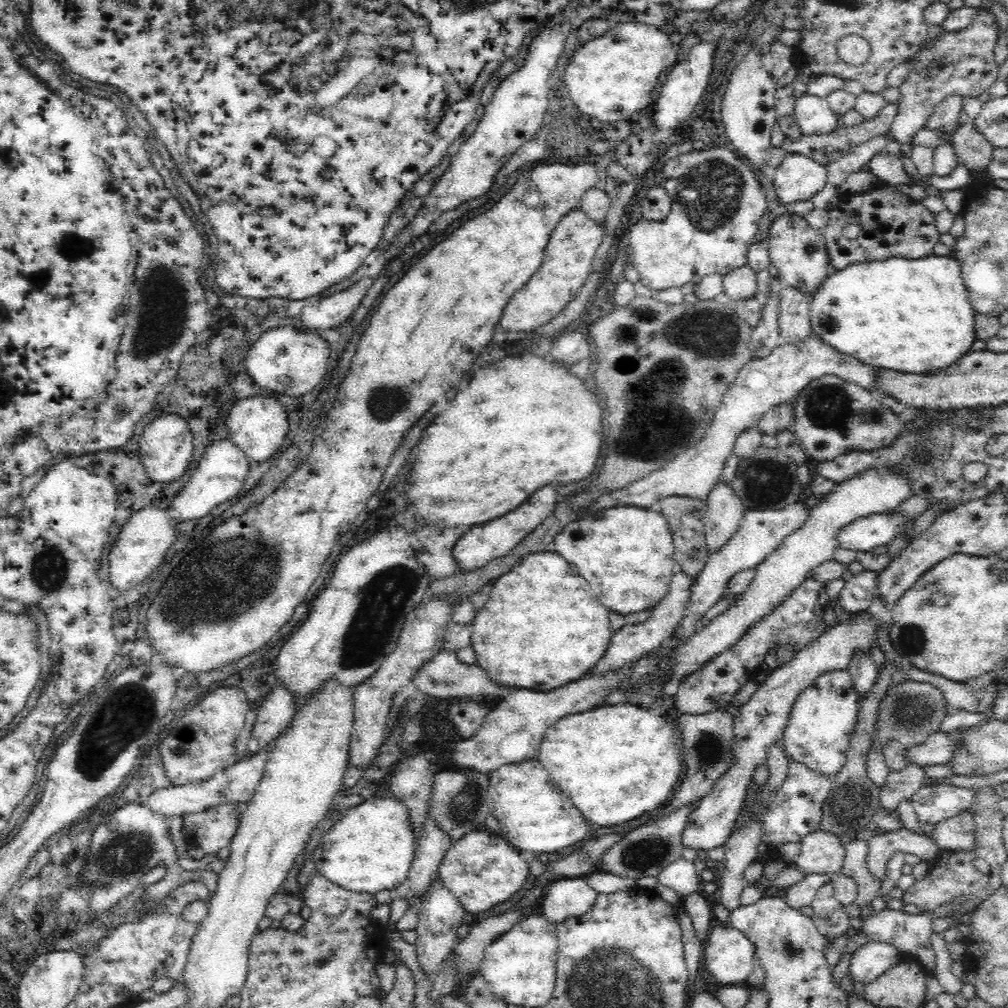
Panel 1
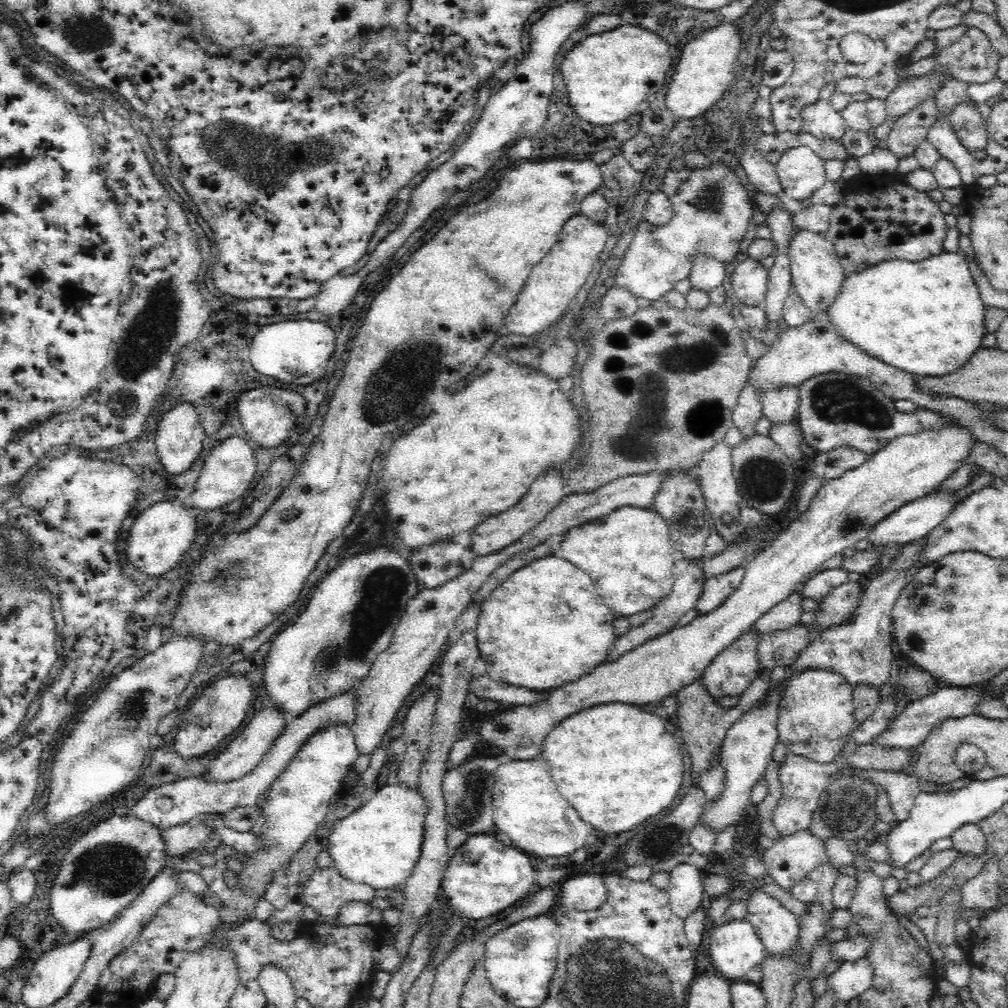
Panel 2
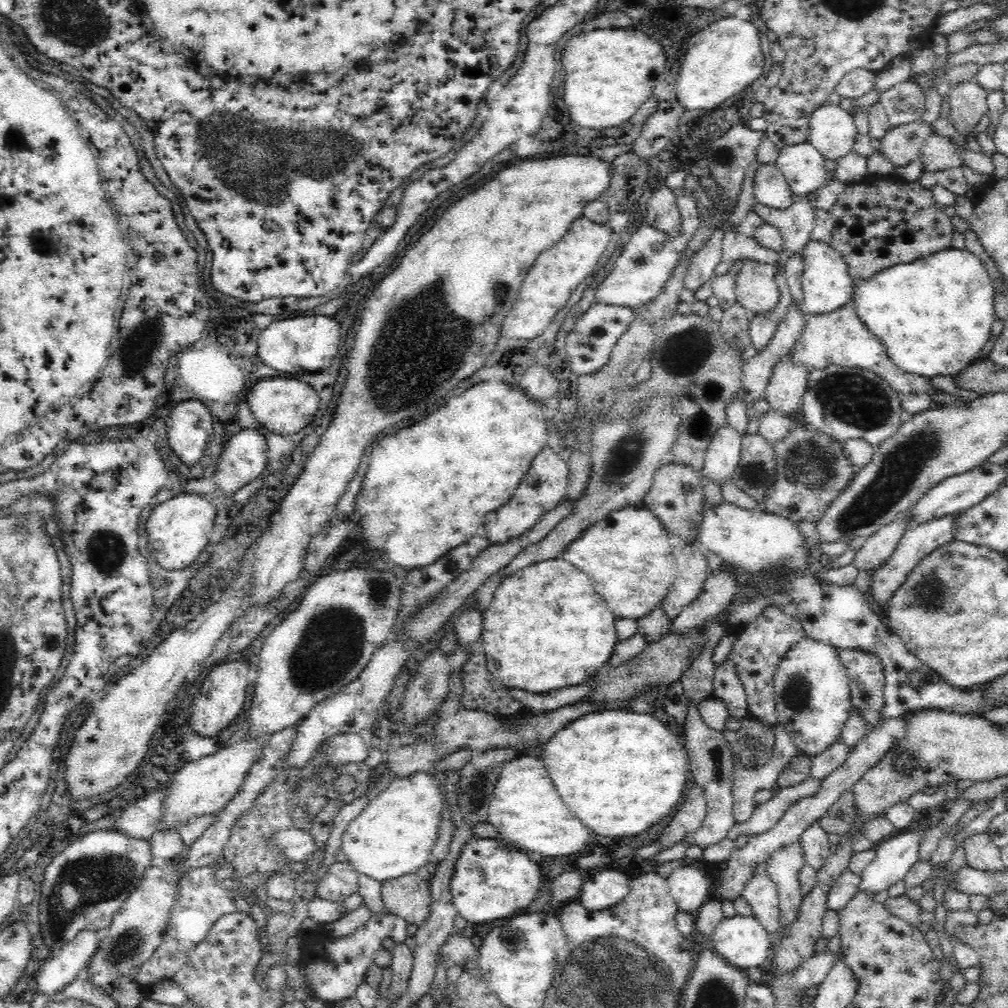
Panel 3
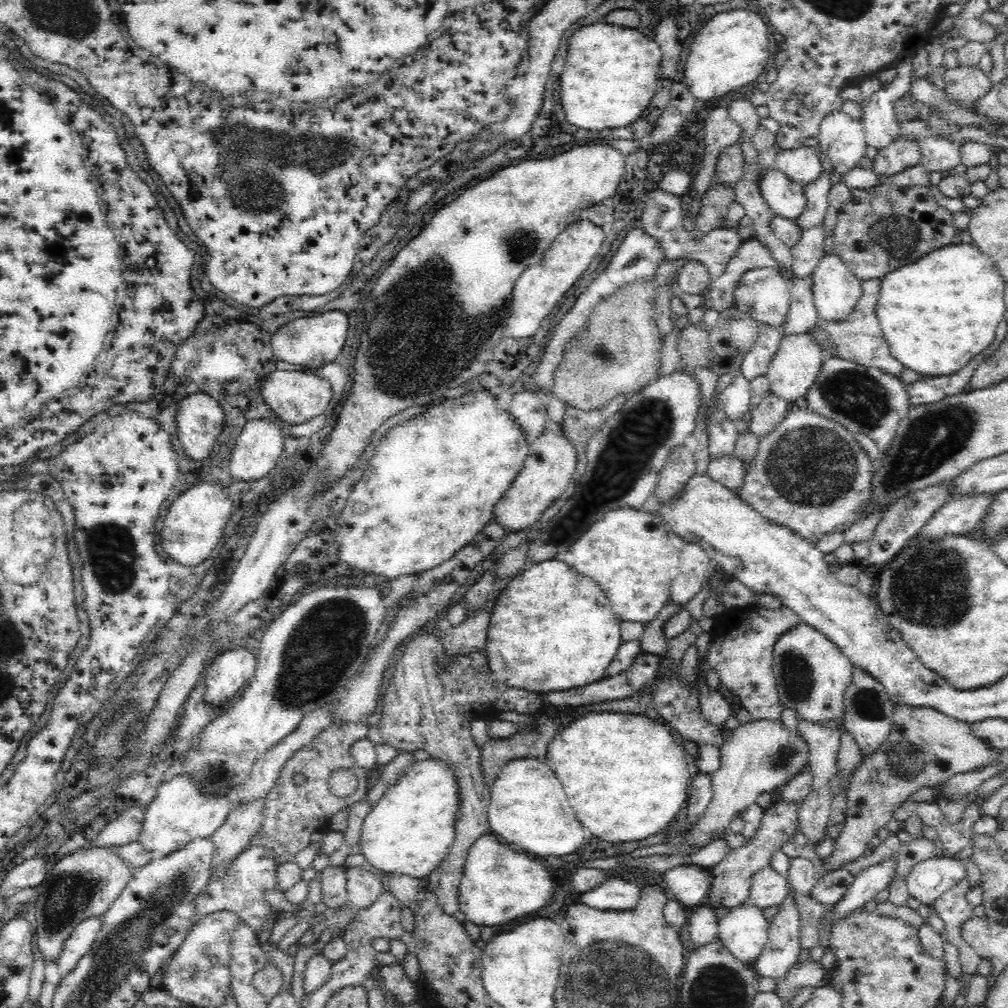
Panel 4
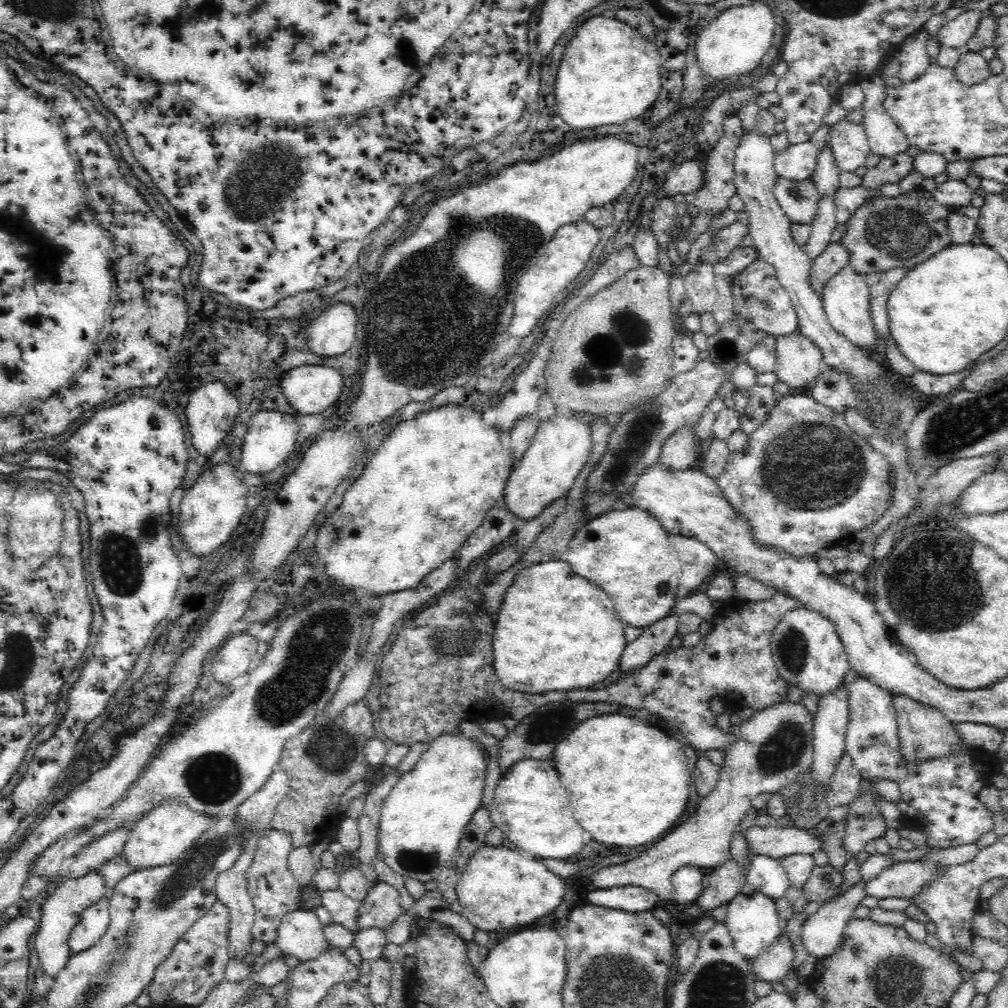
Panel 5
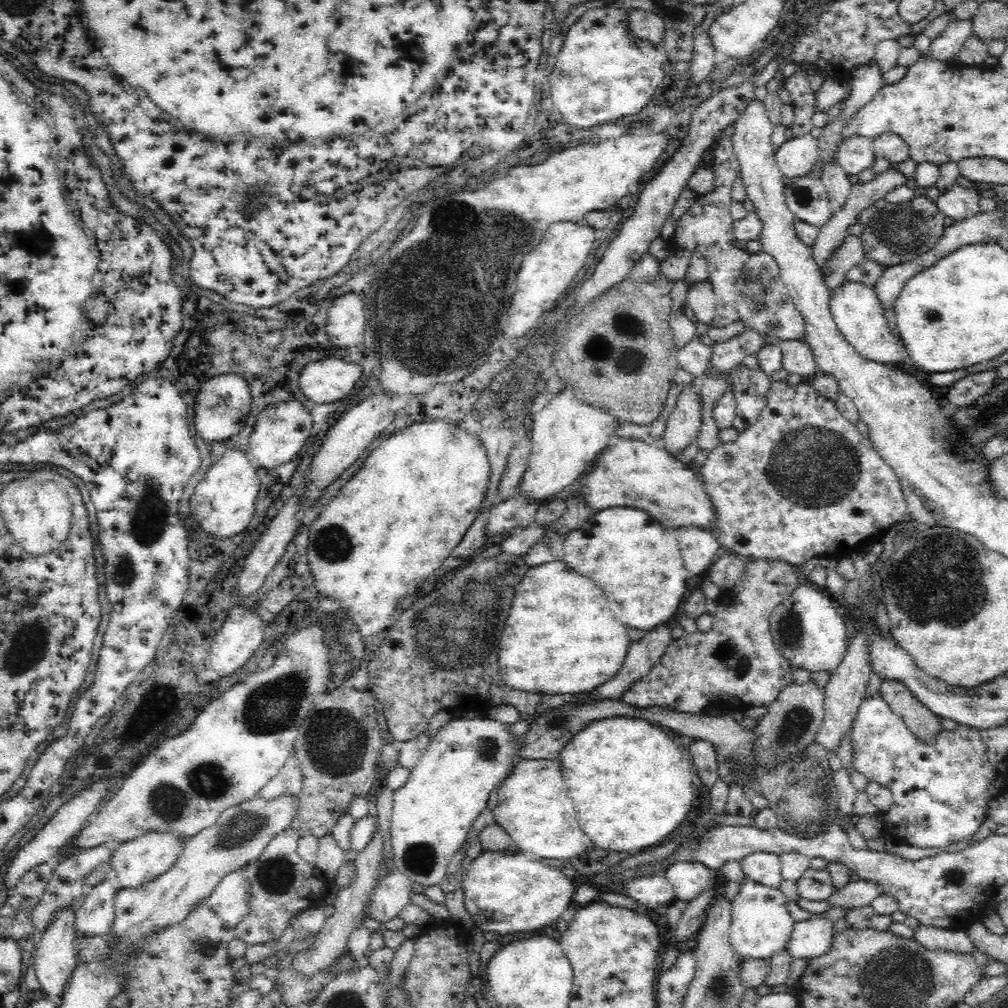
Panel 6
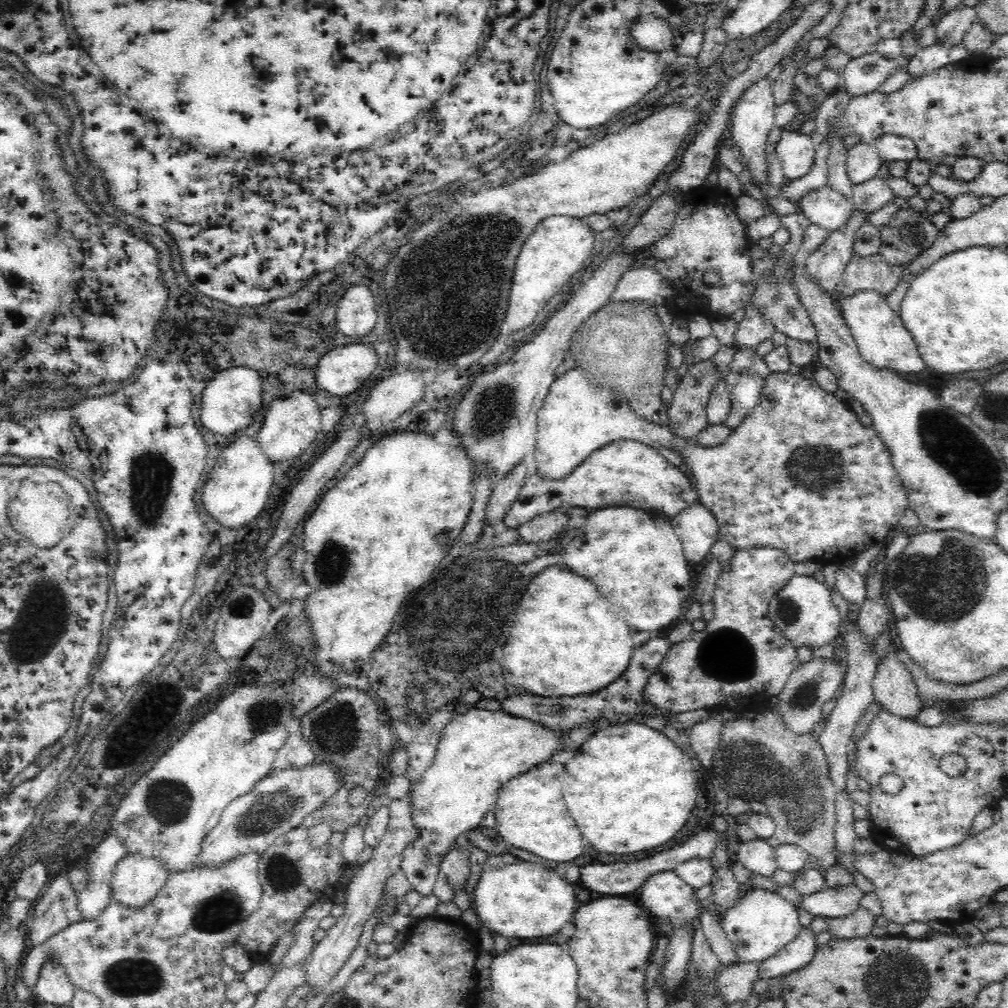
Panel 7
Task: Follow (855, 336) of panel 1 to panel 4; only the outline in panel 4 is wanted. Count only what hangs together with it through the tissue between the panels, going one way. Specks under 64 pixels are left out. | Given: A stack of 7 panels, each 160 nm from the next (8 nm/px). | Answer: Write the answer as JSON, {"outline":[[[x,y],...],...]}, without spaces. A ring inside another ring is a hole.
{"outline":[[[954,244],[924,255],[908,266],[898,268],[880,279],[880,300],[876,313],[892,356],[904,366],[928,377],[946,376],[964,368],[976,354],[992,344],[998,324],[1004,318],[1004,277],[992,257],[973,244]]]}

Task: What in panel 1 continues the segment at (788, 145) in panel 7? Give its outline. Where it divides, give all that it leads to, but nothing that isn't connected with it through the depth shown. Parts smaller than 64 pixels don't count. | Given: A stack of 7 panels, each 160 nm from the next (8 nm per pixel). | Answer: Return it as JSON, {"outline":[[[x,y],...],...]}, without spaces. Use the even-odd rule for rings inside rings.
{"outline":[[[787,153],[776,168],[773,186],[784,204],[808,201],[827,183],[827,167],[804,153]]]}

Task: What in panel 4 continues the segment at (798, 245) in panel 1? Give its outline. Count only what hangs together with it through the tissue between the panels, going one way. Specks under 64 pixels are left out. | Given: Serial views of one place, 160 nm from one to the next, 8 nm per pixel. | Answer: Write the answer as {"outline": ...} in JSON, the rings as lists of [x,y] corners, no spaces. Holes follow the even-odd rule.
{"outline":[[[827,252],[812,272],[814,305],[821,322],[844,322],[862,296],[862,281],[838,255]]]}

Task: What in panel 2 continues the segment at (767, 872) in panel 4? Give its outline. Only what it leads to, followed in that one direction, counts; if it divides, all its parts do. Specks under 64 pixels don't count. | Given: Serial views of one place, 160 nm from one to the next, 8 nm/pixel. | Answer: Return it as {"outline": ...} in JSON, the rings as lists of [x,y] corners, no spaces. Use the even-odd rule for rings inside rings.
{"outline":[[[752,890],[745,897],[747,918],[756,928],[767,954],[794,952],[798,940],[795,915],[786,910],[776,898],[762,890]]]}

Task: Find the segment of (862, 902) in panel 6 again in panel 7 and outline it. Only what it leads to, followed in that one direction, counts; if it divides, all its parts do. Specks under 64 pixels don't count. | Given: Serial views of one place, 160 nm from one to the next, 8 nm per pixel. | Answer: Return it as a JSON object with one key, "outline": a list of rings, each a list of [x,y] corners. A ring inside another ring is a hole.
{"outline":[[[856,885],[846,886],[840,889],[827,889],[816,892],[810,896],[802,895],[802,900],[797,909],[808,912],[816,918],[834,919],[840,916],[848,916],[854,910],[858,910],[860,898],[864,893]]]}

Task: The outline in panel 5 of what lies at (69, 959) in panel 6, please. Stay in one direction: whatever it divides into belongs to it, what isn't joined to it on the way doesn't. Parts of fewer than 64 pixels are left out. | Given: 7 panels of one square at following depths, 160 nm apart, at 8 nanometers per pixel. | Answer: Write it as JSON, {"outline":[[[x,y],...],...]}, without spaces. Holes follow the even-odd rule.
{"outline":[[[98,870],[88,874],[85,878],[67,881],[63,886],[51,887],[48,890],[48,897],[45,898],[41,907],[40,930],[36,933],[35,940],[35,949],[40,960],[40,968],[46,976],[56,978],[60,970],[68,962],[68,959],[73,955],[67,945],[67,941],[72,930],[78,924],[80,914],[82,914],[84,908],[88,908],[90,904],[94,904],[100,898],[108,895],[109,893],[106,892],[104,881],[102,881]]]}

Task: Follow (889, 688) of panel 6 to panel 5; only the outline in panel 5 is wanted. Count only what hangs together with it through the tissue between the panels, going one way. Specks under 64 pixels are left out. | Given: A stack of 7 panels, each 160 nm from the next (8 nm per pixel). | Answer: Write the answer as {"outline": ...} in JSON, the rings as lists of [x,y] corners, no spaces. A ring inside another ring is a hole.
{"outline":[[[900,693],[892,694],[892,700],[896,709],[898,734],[902,743],[900,749],[906,761],[945,757],[962,743],[956,734],[954,723],[950,722],[940,711]]]}

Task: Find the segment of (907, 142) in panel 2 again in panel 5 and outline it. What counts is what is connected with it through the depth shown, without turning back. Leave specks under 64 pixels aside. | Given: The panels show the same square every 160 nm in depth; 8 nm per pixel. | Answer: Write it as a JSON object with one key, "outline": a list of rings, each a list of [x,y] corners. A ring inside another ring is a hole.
{"outline":[[[908,152],[896,154],[892,157],[880,157],[880,162],[872,168],[869,168],[862,177],[862,183],[859,185],[864,190],[877,190],[884,184],[896,184],[904,180],[913,170],[913,157]]]}

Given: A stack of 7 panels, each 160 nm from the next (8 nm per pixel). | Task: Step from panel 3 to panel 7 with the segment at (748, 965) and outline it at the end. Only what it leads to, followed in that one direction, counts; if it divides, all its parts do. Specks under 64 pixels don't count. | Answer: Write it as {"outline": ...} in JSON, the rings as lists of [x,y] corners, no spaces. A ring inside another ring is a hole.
{"outline":[[[755,889],[730,908],[720,922],[728,940],[734,945],[738,962],[756,963],[774,956],[786,944],[793,942],[803,930],[797,906],[788,903],[778,893]]]}

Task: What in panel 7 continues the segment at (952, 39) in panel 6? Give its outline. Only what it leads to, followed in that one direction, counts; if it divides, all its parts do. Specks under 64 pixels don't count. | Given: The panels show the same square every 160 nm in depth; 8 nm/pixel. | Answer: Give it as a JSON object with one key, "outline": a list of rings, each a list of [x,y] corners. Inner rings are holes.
{"outline":[[[934,45],[920,48],[911,58],[905,73],[908,74],[909,82],[928,76],[934,69],[946,66],[946,64],[956,63],[969,56],[969,52],[964,46],[948,47],[944,45]]]}

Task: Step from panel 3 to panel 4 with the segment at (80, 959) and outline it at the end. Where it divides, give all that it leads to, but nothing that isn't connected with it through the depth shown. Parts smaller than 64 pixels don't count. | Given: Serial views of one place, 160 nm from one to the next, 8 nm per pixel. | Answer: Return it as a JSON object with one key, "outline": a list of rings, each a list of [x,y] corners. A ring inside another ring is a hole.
{"outline":[[[90,916],[80,922],[77,928],[68,936],[61,954],[55,960],[60,976],[64,976],[76,966],[77,960],[88,953],[98,939],[103,926],[103,916]]]}

